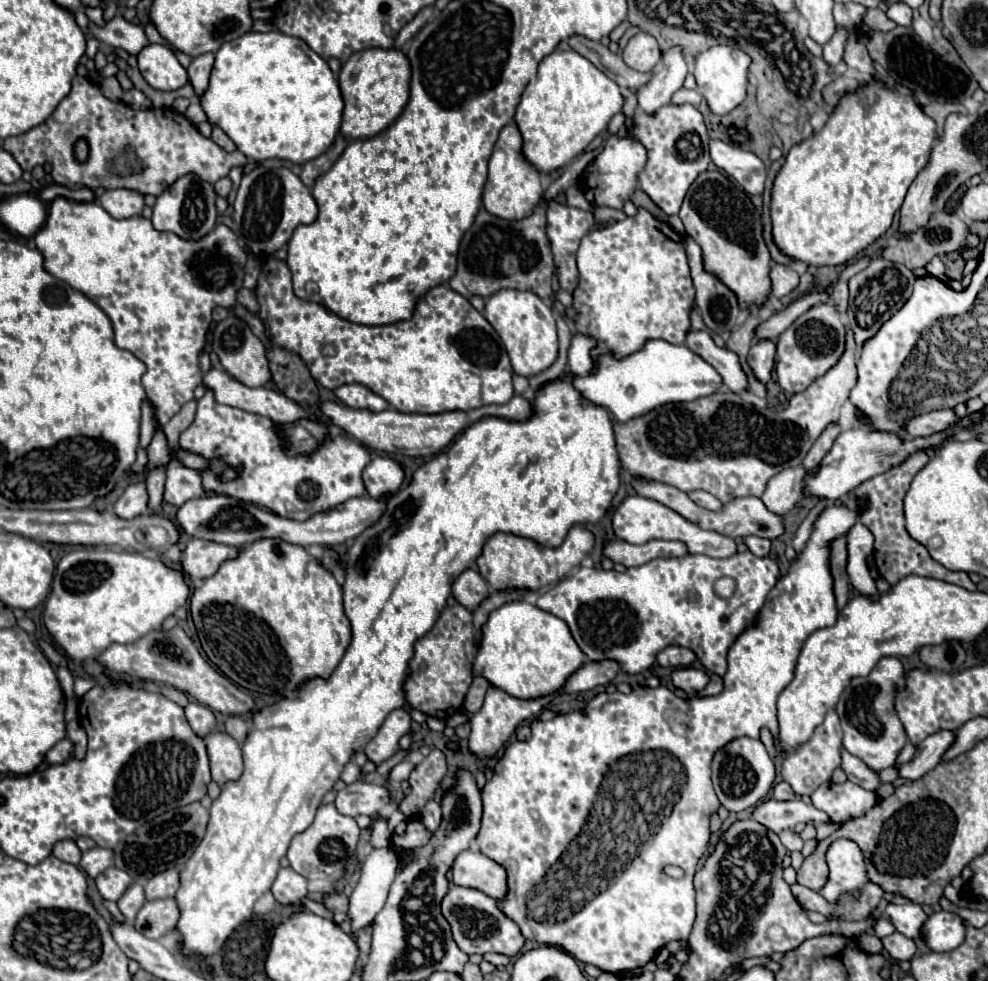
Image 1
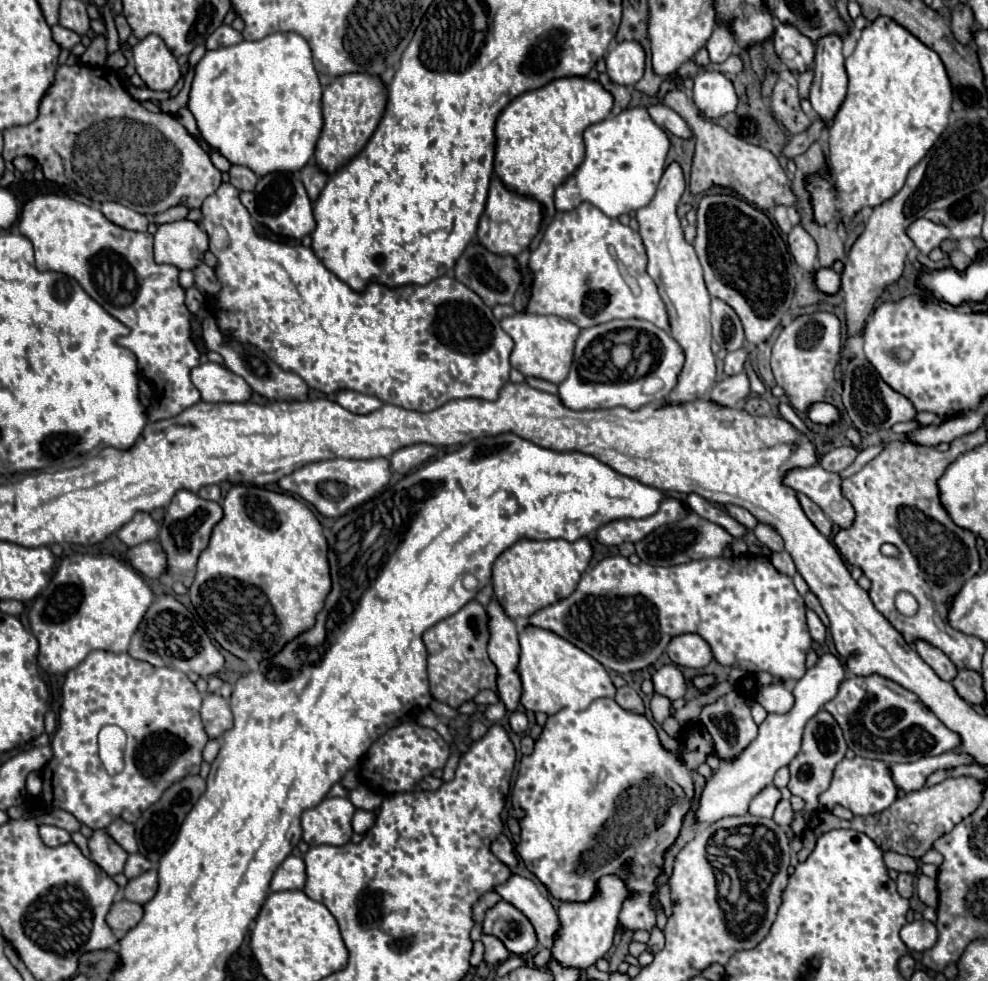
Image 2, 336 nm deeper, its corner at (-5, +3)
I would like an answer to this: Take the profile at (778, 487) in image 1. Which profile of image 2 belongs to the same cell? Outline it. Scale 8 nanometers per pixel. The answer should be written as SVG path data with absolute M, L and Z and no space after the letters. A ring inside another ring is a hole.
M757 524L755 536L757 536L757 540L759 540L763 546L767 546L771 552L781 552L781 550L783 550L783 538L781 538L771 526L767 526L767 524Z

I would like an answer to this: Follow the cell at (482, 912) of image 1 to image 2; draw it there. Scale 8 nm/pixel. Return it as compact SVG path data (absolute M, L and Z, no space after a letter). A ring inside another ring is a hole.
M505 900L487 912L483 932L497 936L507 950L517 956L523 956L537 946L537 936L527 916Z

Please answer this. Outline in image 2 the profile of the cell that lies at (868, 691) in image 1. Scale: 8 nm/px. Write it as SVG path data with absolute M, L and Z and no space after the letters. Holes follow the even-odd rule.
M847 676L839 692L823 706L841 726L847 746L861 758L875 758L887 764L915 762L923 756L937 756L955 750L961 740L951 732L913 692L883 676Z

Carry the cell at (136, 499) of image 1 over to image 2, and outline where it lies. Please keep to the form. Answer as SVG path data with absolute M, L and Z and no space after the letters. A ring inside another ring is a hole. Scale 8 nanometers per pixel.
M137 512L119 532L119 540L125 542L127 546L137 546L141 542L153 542L157 540L159 534L159 524L147 514L147 512Z

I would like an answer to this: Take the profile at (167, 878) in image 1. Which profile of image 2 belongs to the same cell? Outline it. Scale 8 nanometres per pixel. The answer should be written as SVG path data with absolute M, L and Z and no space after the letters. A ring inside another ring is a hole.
M147 870L127 882L127 886L123 888L123 898L129 902L145 904L155 896L155 892L157 892L157 870Z

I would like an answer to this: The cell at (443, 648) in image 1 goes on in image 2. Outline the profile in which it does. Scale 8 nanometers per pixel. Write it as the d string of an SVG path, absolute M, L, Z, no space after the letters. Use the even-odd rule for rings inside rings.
M471 600L459 612L437 622L423 634L423 642L429 652L427 668L431 696L435 700L445 702L451 708L459 708L463 702L471 700L481 688L495 690L497 670L487 656L487 640L489 640L489 614L485 606L481 606L477 600Z

